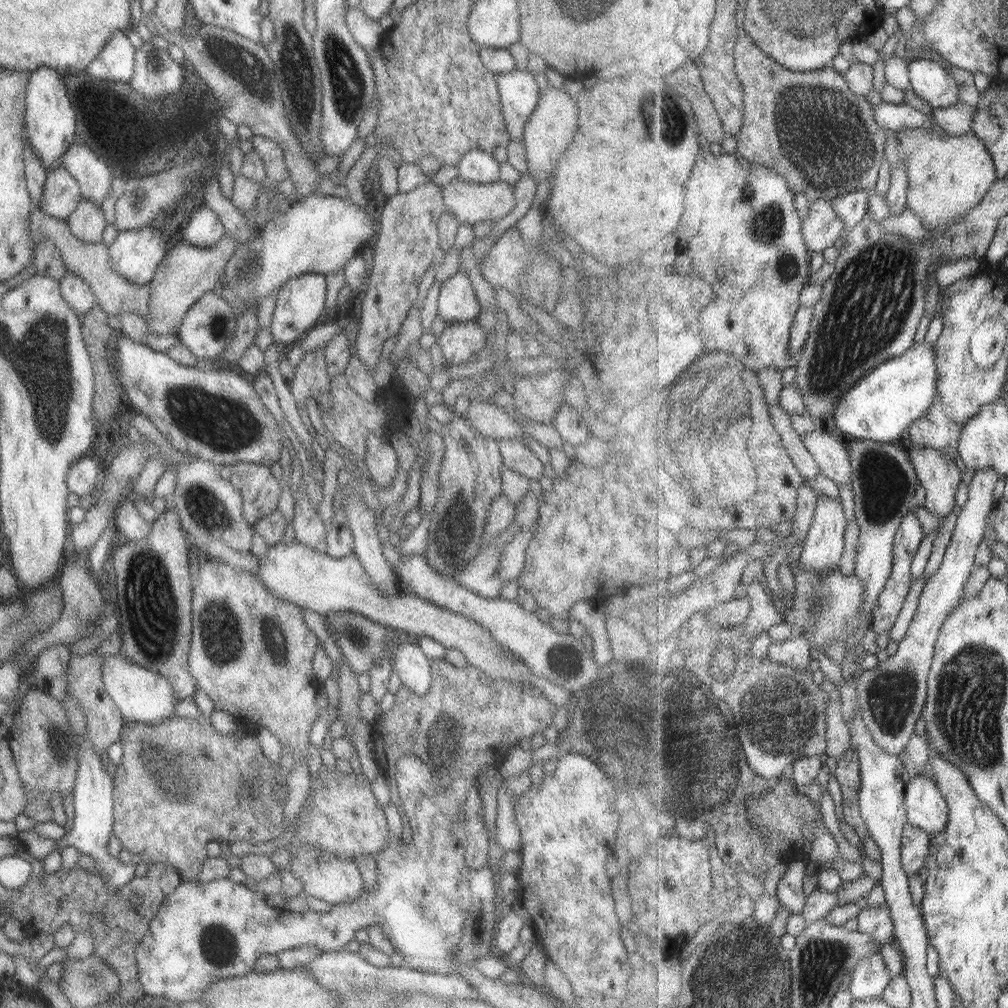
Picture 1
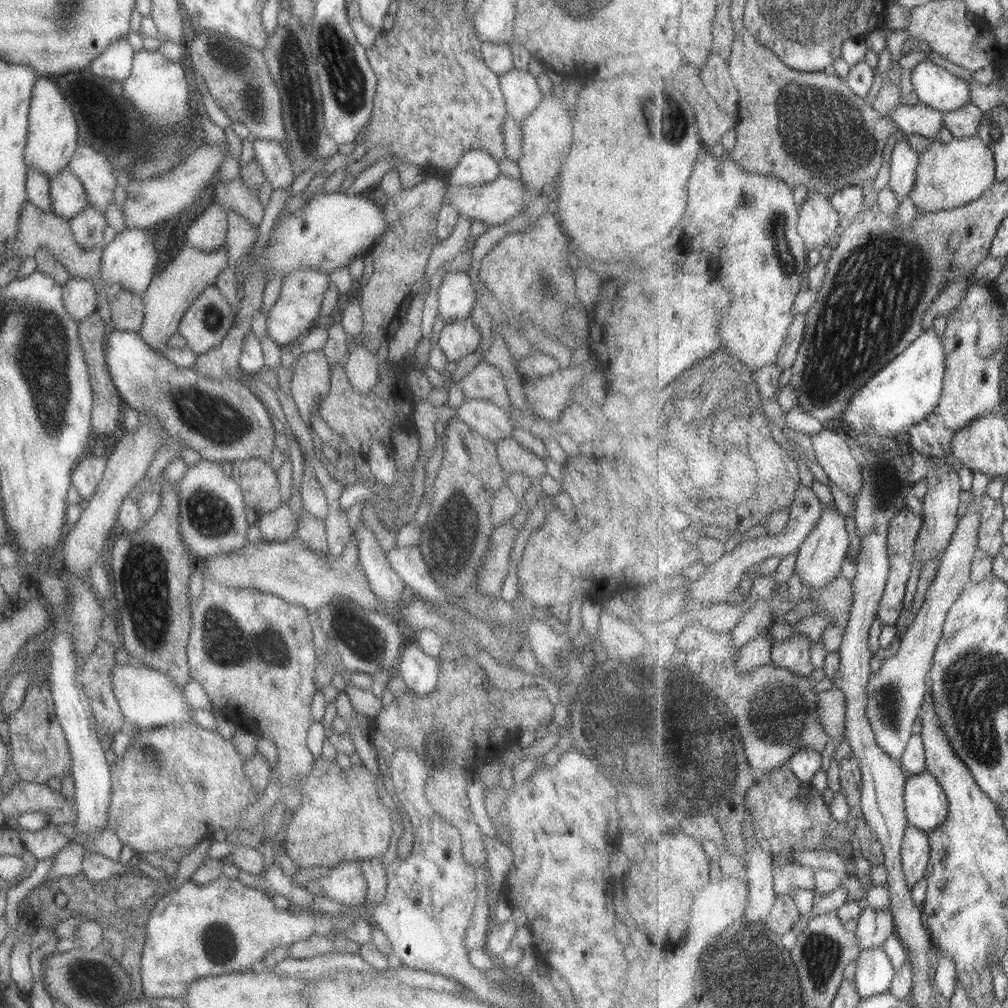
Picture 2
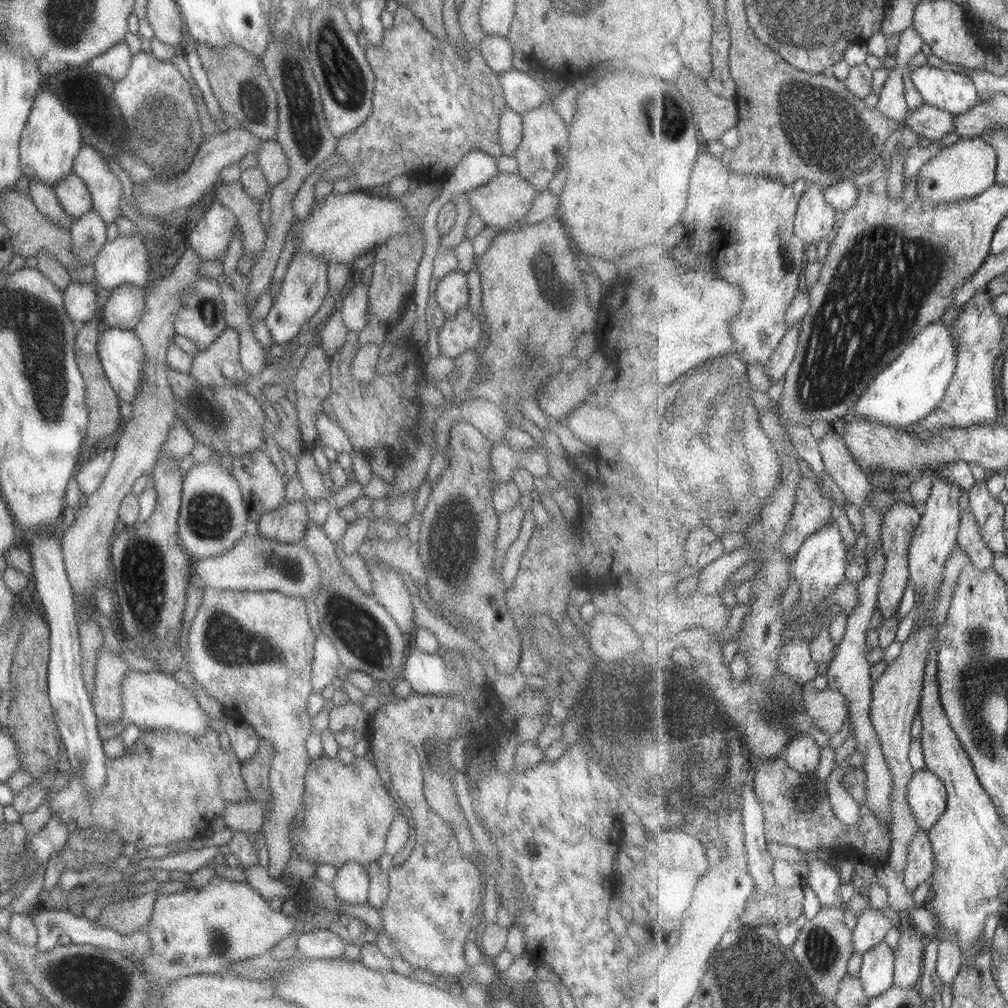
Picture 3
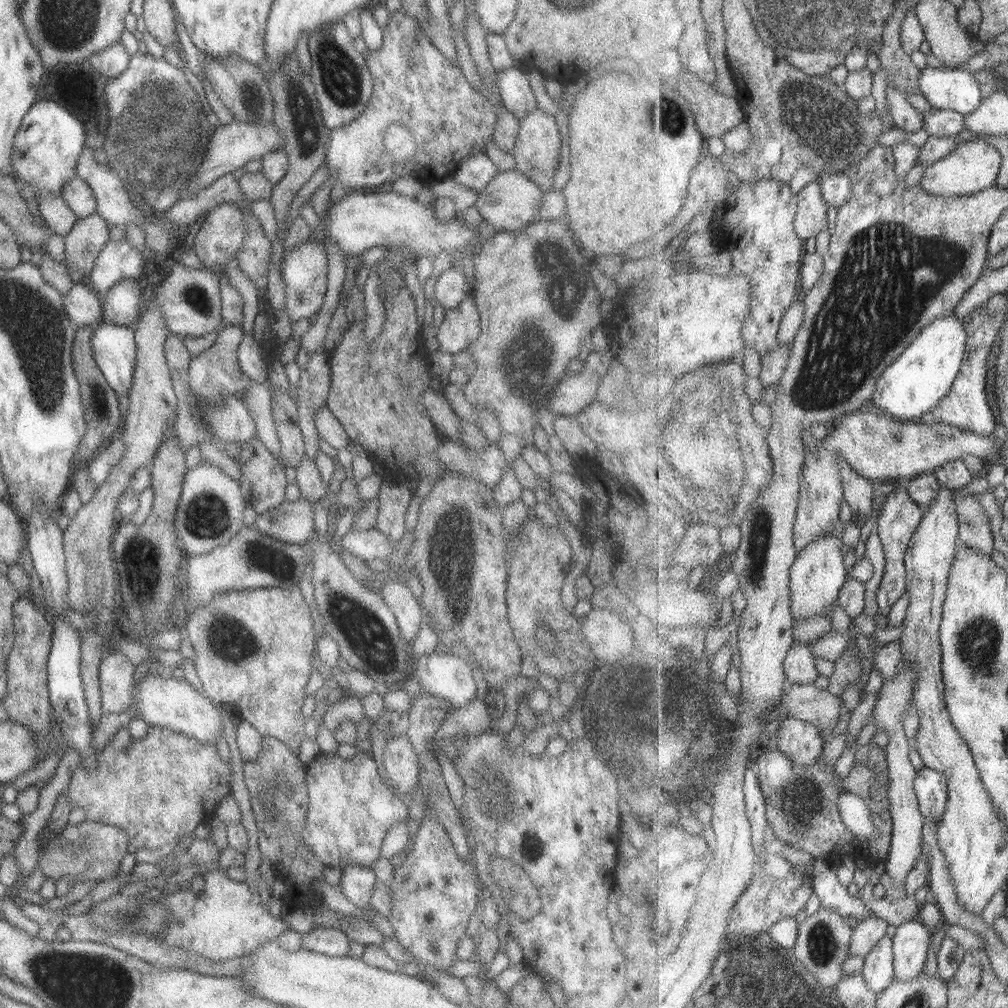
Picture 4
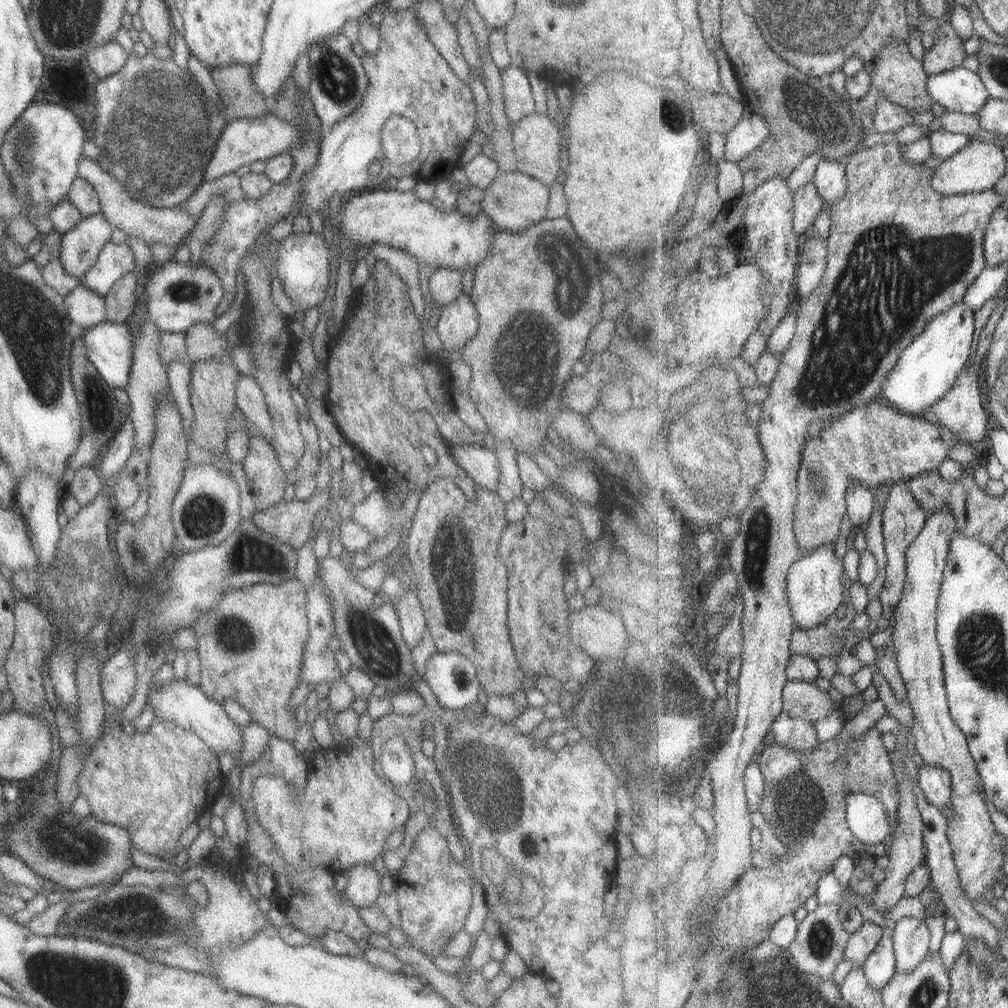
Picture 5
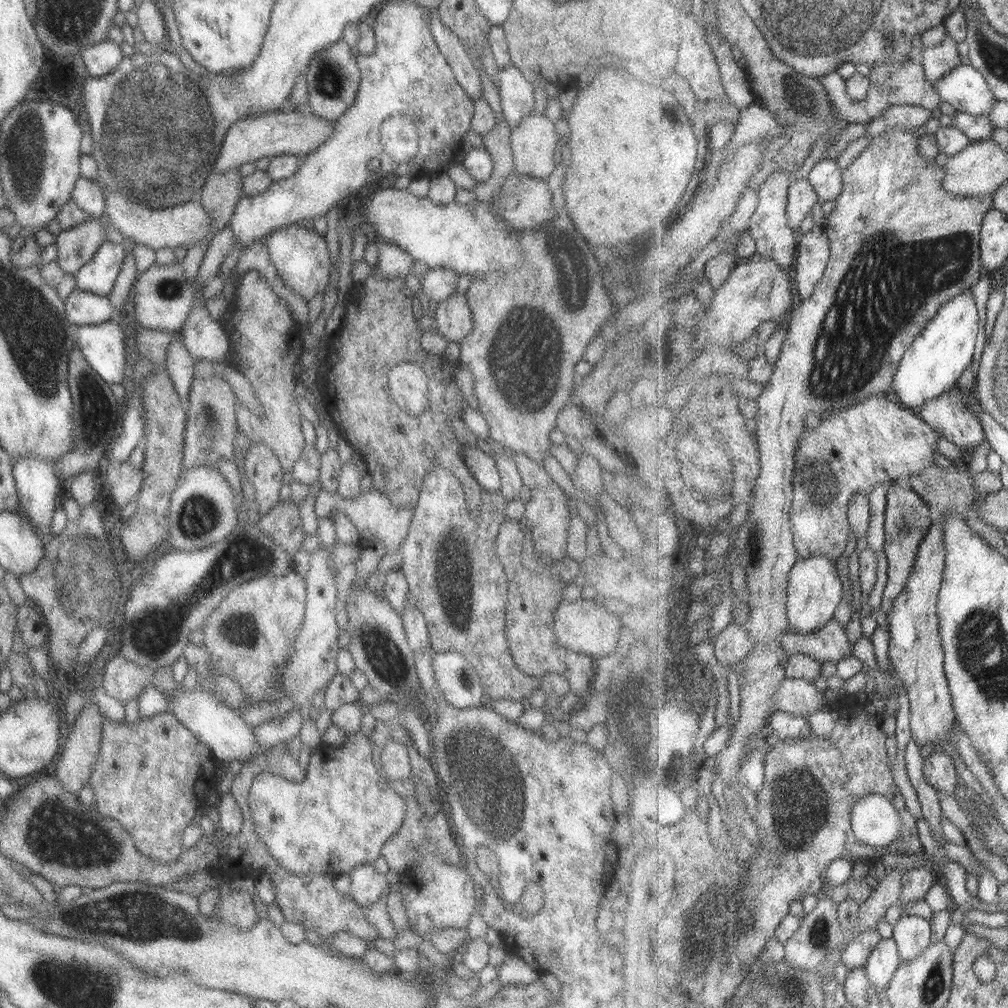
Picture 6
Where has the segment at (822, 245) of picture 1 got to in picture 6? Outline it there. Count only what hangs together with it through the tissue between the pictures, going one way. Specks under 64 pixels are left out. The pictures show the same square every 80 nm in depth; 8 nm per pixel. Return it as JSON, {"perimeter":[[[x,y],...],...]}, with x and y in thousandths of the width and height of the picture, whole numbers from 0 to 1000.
{"perimeter":[[[803,177],[785,182],[781,209],[785,226],[793,229],[794,224],[813,201],[813,193]]]}

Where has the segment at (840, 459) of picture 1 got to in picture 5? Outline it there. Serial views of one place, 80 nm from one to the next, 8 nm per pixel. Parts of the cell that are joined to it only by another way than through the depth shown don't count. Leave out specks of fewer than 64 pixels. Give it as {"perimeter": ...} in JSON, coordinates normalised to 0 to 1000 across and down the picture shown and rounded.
{"perimeter":[[[848,477],[842,481],[839,497],[846,522],[853,522],[862,518],[869,504],[866,490],[867,485],[854,477]]]}

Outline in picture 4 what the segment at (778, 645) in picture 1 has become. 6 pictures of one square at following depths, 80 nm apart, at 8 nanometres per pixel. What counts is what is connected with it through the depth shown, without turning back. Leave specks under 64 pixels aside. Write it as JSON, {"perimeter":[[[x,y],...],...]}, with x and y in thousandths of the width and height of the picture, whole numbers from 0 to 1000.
{"perimeter":[[[790,637],[781,648],[781,673],[786,681],[805,679],[813,673],[809,663],[809,650],[801,639]]]}

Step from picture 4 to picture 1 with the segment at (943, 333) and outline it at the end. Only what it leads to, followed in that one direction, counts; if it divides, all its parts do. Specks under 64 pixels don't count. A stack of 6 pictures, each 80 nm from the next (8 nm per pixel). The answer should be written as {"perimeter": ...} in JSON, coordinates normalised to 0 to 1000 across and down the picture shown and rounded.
{"perimeter":[[[918,337],[916,340],[906,341],[898,352],[873,361],[864,371],[852,377],[844,385],[844,389],[834,393],[827,405],[827,419],[841,437],[892,437],[910,416],[920,411],[922,404],[928,399],[932,385],[930,377],[932,365],[929,339],[922,342]]]}

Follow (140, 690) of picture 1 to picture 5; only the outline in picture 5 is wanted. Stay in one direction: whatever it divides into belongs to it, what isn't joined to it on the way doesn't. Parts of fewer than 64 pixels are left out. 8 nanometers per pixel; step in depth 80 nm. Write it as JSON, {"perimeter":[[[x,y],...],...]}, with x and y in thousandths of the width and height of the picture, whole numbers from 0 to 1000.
{"perimeter":[[[171,674],[168,679],[155,682],[150,678],[145,694],[154,714],[174,717],[178,722],[191,727],[215,748],[222,745],[233,751],[239,742],[239,720],[235,720],[223,709],[217,696],[205,692],[195,680],[186,679],[185,675]]]}

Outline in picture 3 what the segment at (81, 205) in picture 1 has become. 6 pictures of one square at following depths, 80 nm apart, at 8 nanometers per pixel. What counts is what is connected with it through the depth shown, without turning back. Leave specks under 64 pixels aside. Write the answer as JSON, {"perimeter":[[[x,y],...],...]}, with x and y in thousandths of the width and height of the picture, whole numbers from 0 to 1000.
{"perimeter":[[[92,208],[68,221],[69,249],[80,264],[87,263],[105,241],[104,224],[105,220]]]}

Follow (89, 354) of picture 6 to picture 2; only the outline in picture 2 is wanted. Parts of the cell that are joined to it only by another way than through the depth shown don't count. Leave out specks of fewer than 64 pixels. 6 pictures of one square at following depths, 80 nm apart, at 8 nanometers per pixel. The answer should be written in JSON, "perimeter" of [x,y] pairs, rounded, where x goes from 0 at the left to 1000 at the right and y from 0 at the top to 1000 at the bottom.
{"perimeter":[[[110,327],[105,333],[102,343],[102,355],[106,362],[106,369],[122,402],[132,405],[137,410],[149,409],[153,417],[157,418],[163,431],[177,433],[184,441],[184,446],[188,444],[195,448],[200,456],[226,459],[247,455],[259,455],[268,459],[268,453],[273,443],[272,428],[267,411],[263,408],[259,398],[236,377],[221,375],[221,377],[207,377],[190,366],[179,365],[175,361],[154,351],[138,333],[130,329]]]}

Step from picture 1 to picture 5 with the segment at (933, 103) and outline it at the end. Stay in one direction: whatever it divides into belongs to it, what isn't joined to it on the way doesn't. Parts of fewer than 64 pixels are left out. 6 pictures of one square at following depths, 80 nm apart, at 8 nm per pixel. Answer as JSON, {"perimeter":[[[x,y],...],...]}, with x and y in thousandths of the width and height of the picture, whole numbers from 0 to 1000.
{"perimeter":[[[951,66],[923,73],[920,89],[927,101],[939,110],[970,115],[975,111],[982,91],[972,72]]]}

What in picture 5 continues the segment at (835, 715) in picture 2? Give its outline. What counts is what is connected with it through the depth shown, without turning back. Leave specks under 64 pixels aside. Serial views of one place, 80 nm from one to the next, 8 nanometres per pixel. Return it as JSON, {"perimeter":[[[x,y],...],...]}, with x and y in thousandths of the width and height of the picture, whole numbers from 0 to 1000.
{"perimeter":[[[797,675],[781,676],[777,688],[778,706],[783,707],[785,712],[797,712],[803,715],[811,715],[817,710],[826,708],[833,702],[825,692],[821,686],[814,685],[809,678],[799,677]]]}

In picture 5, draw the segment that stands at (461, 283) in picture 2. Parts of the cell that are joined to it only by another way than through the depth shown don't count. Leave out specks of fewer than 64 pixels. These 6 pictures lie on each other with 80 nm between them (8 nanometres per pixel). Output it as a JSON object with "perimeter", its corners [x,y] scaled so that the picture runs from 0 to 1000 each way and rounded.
{"perimeter":[[[435,265],[425,275],[425,291],[433,304],[439,305],[455,294],[458,271],[454,268]]]}

